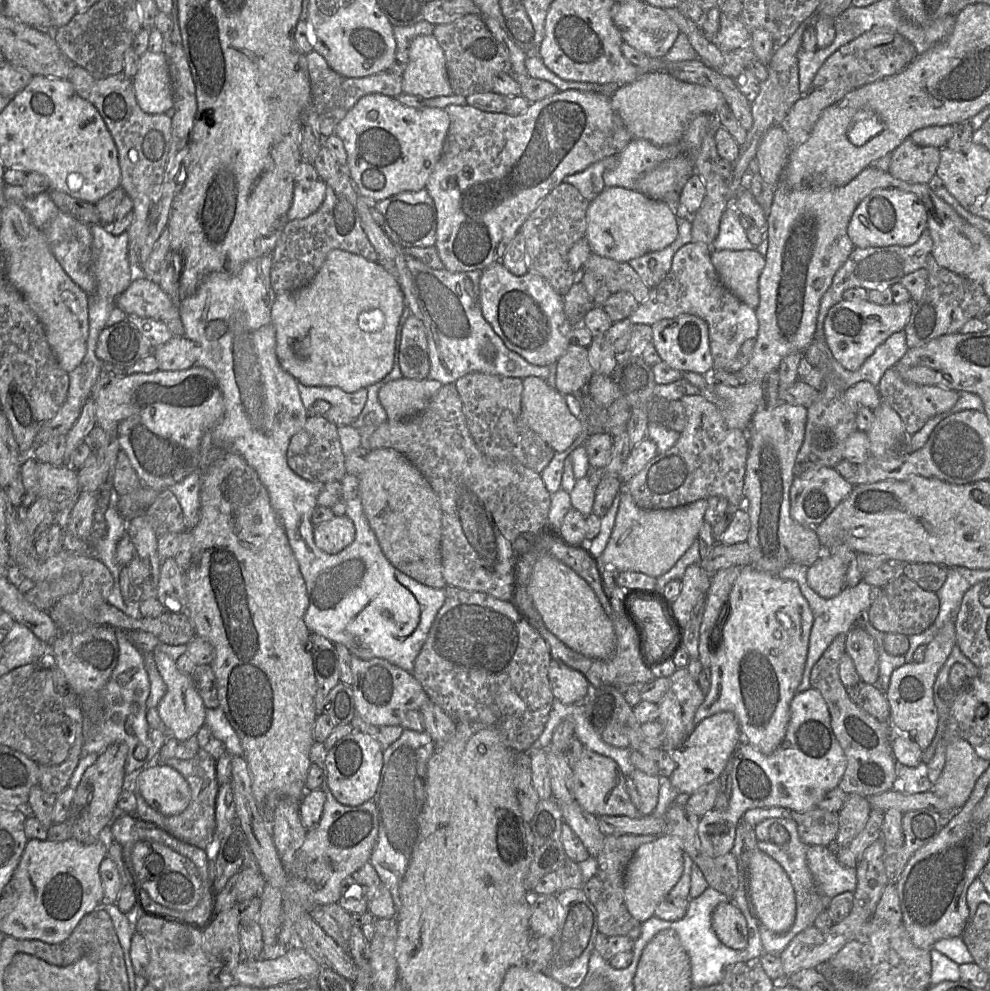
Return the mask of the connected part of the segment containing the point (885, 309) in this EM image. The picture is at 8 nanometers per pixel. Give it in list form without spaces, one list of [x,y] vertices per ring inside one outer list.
[[[841,300],[832,306],[824,321],[824,337],[833,357],[847,370],[858,370],[864,361],[890,335],[904,330],[912,313],[914,302],[892,303],[881,306],[868,300]]]

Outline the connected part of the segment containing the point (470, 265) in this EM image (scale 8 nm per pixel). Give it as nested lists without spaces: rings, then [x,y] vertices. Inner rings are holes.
[[[566,90],[548,96],[542,100],[530,103],[528,109],[519,115],[508,115],[479,110],[470,105],[448,105],[444,108],[450,118],[450,125],[444,140],[439,161],[431,173],[425,189],[432,197],[437,209],[437,237],[435,247],[444,265],[450,272],[467,272],[483,270],[501,261],[513,238],[521,226],[536,209],[545,196],[565,177],[585,170],[588,166],[614,154],[619,154],[633,140],[620,116],[613,110],[610,98],[593,91]]]

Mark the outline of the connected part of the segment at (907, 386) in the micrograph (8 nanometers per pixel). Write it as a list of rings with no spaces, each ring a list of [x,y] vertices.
[[[895,367],[885,371],[877,389],[881,400],[886,402],[899,414],[907,436],[918,432],[931,418],[949,411],[960,397],[960,393],[955,390],[907,382],[901,378]]]

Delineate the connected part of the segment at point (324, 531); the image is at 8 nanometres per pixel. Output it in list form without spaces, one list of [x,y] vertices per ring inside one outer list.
[[[346,515],[334,516],[331,520],[314,527],[316,546],[327,554],[338,554],[355,539],[354,523]]]

